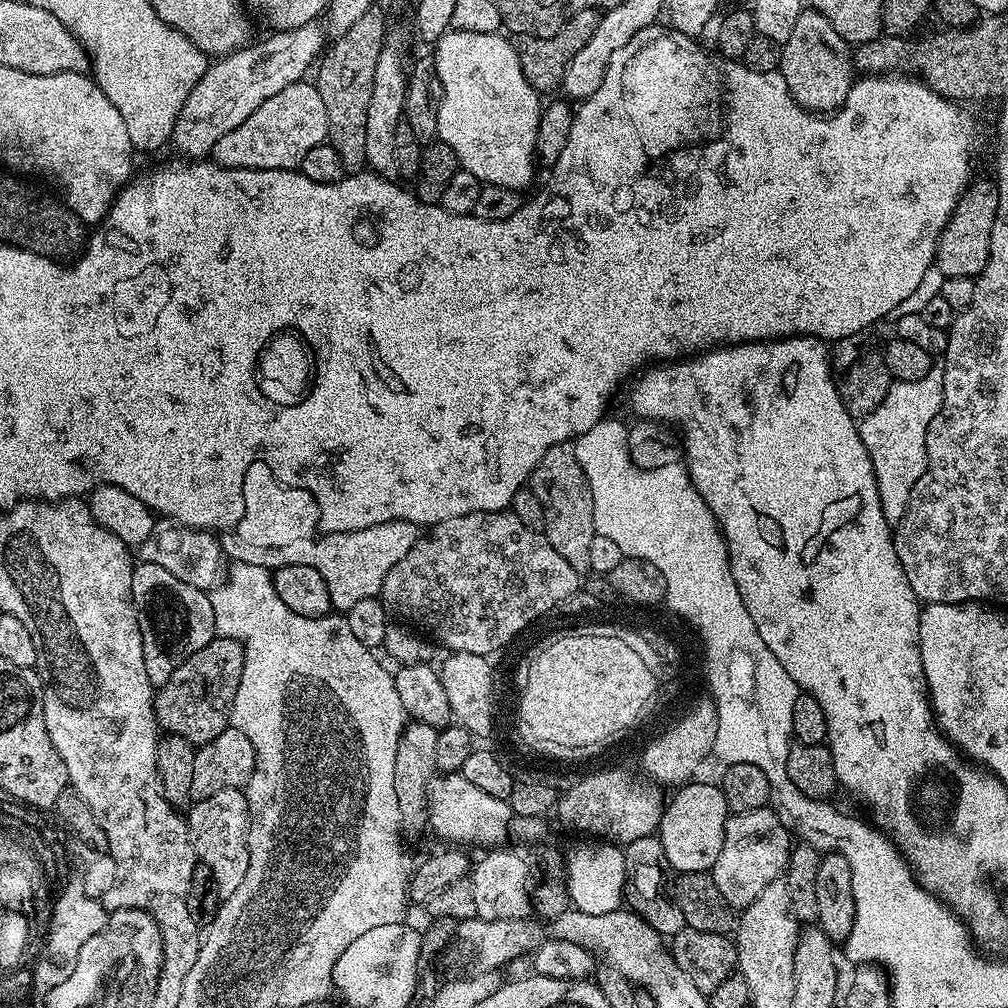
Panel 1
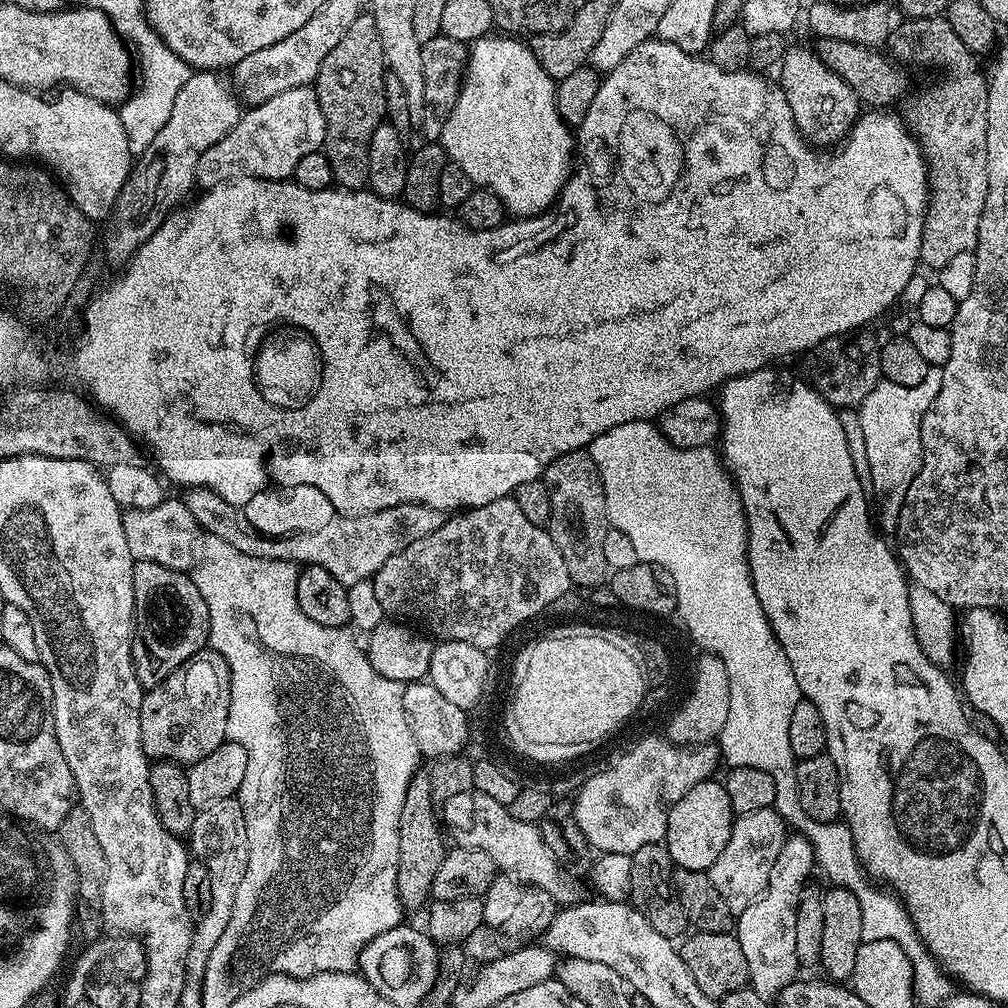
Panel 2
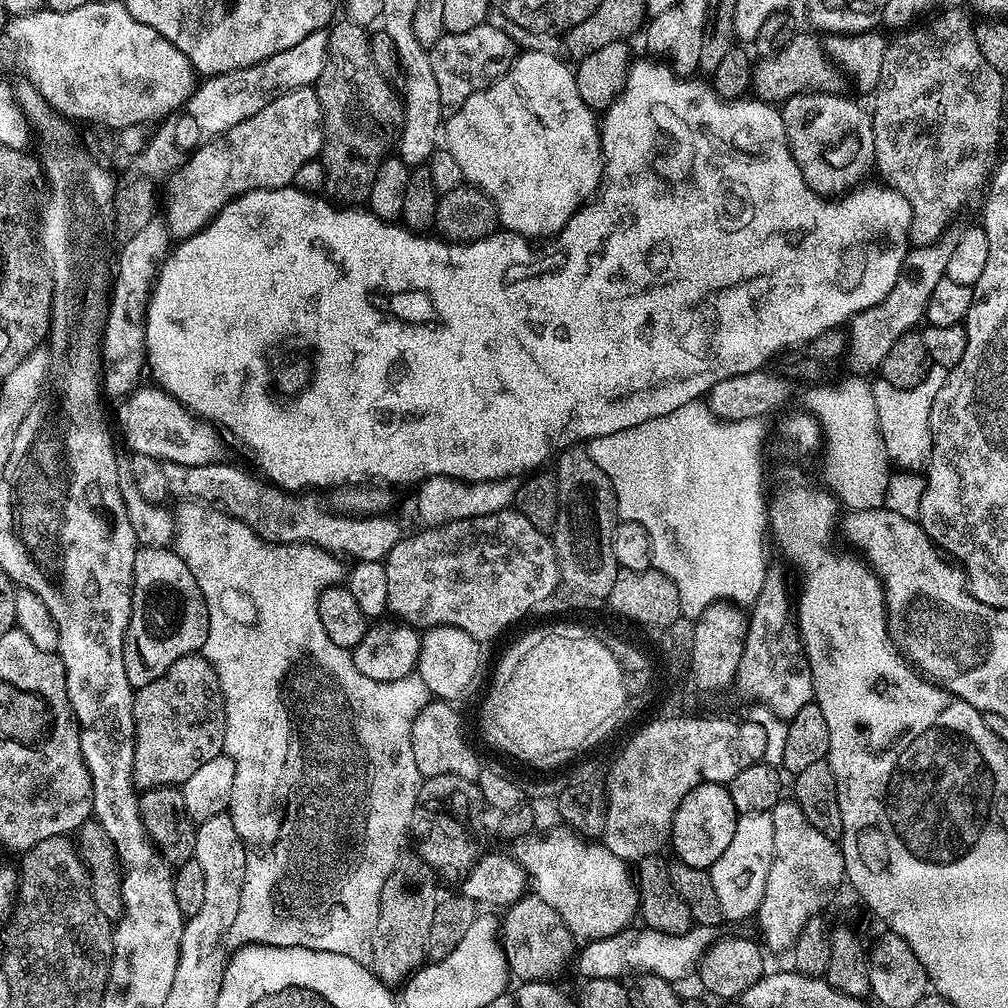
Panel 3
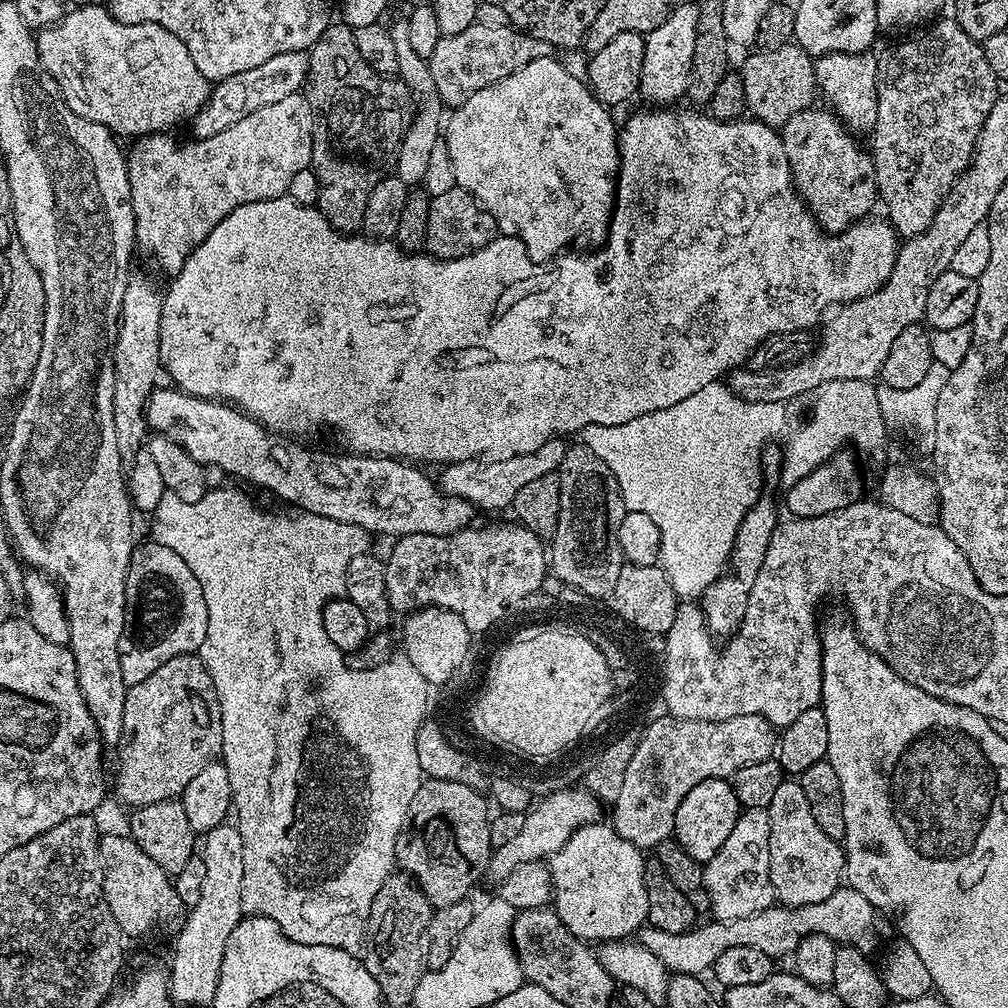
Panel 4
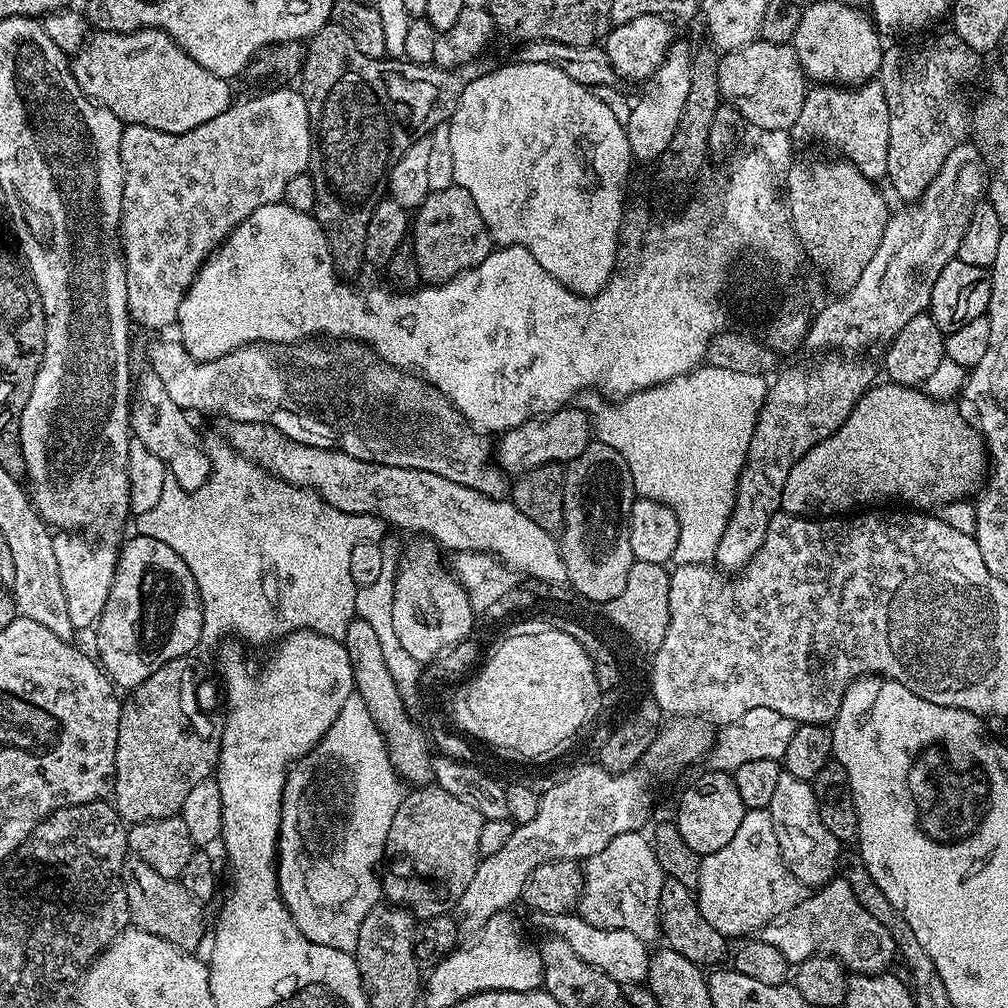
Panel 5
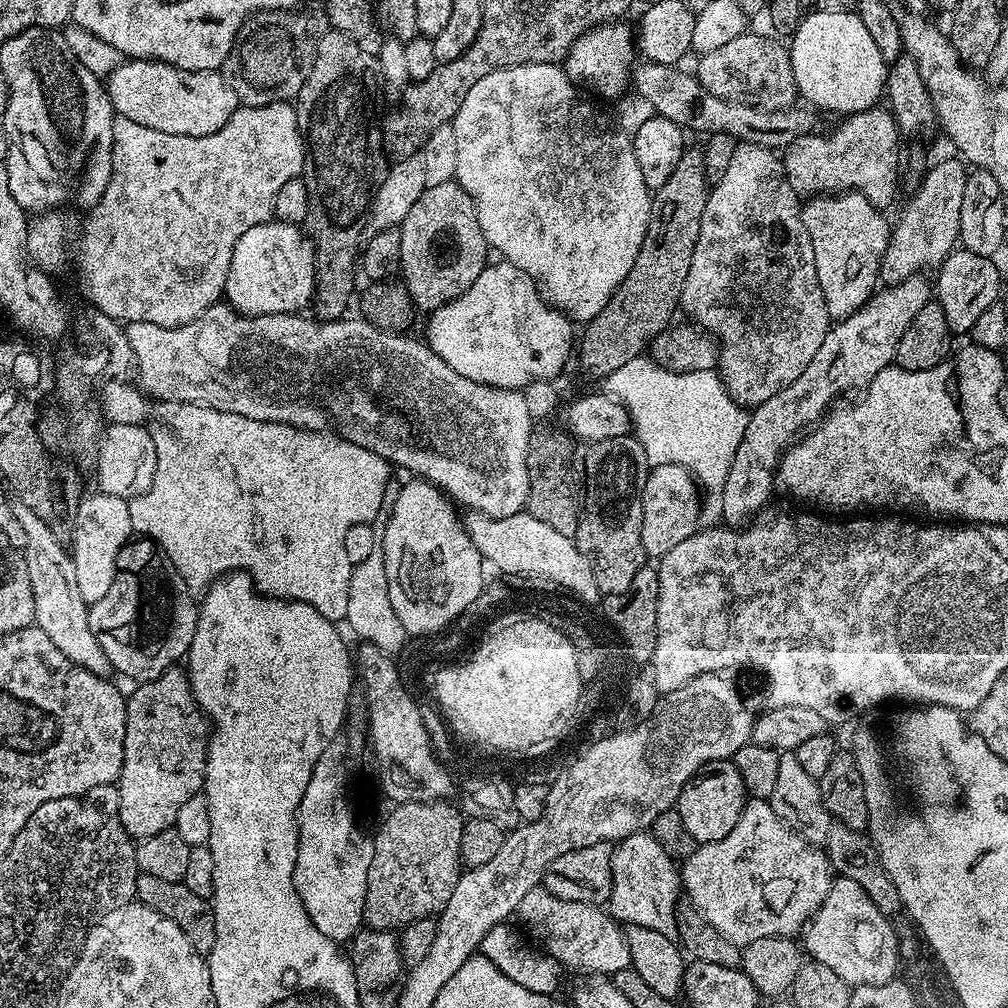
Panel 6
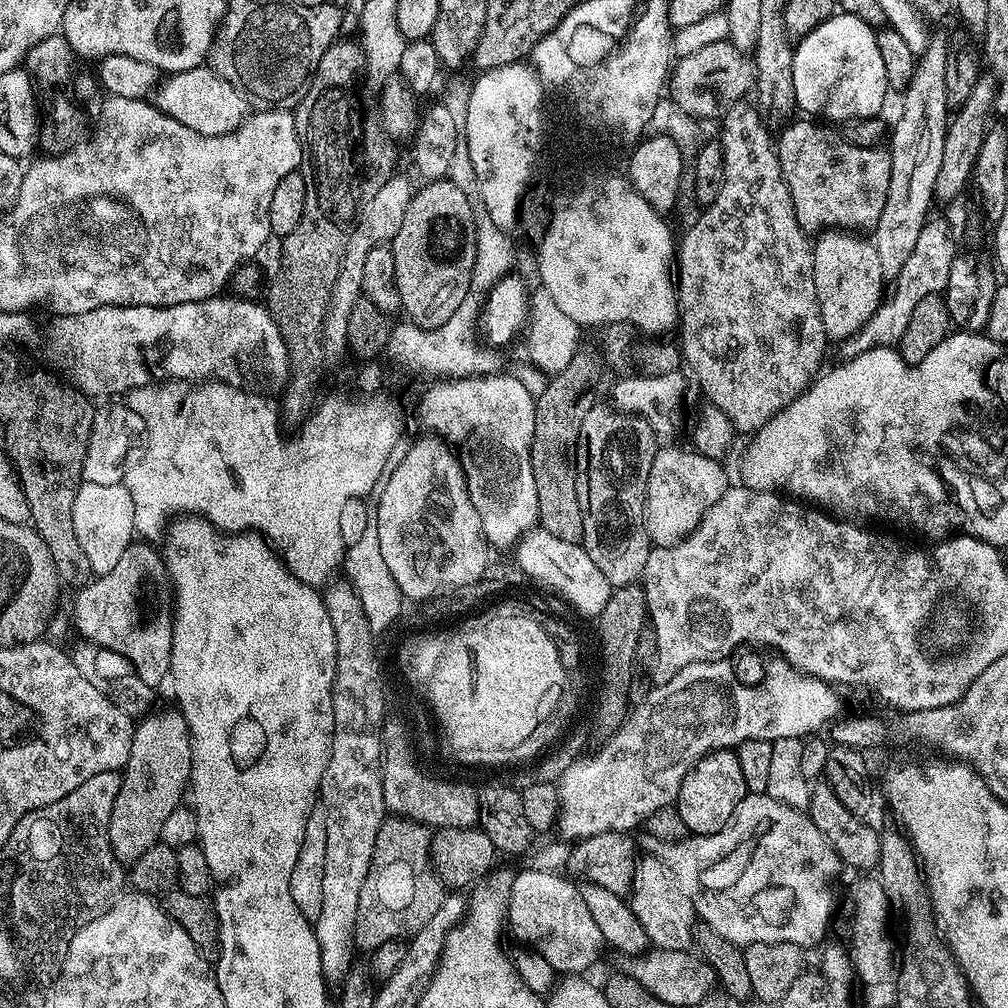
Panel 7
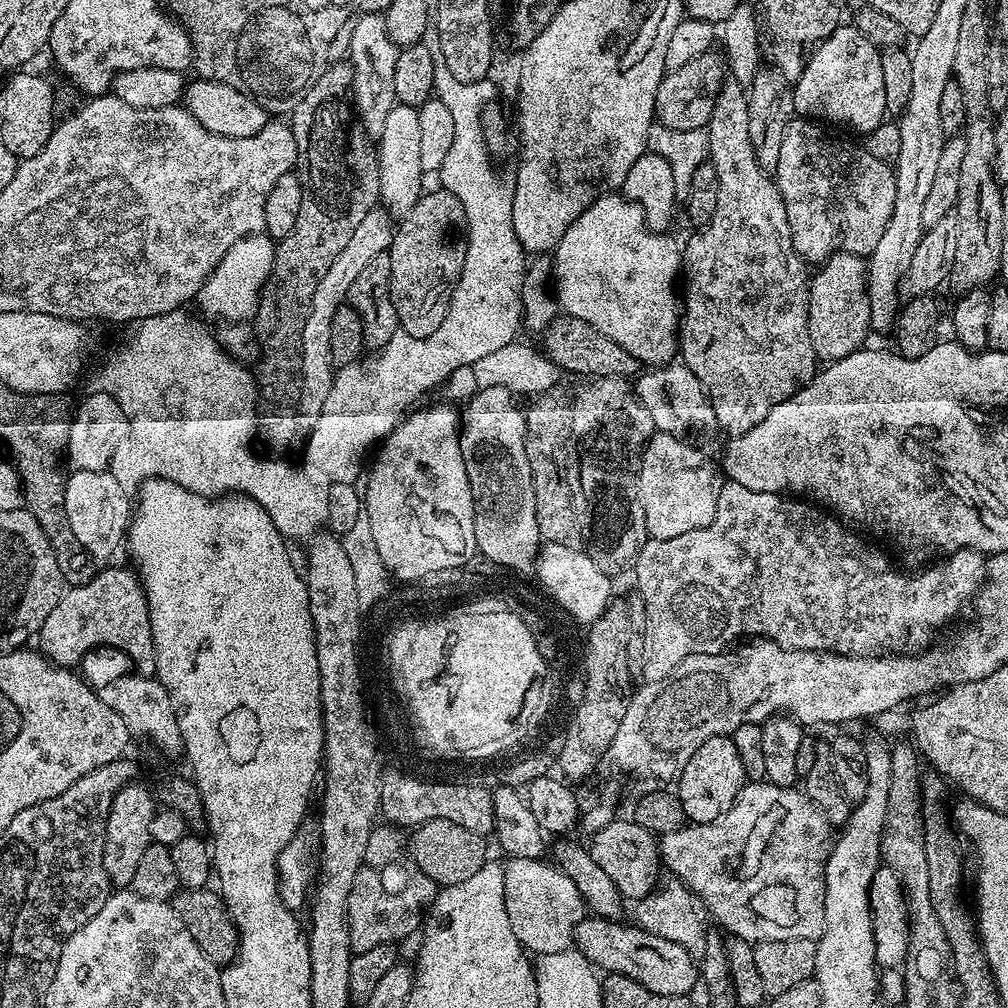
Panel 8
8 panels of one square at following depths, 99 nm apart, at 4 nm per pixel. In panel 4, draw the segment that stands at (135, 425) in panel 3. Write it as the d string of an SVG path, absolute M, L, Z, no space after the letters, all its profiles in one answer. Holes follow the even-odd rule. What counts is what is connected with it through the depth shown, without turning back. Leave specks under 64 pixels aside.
M175 386L157 387L156 391L152 393L152 397L148 400L148 410L146 413L148 427L153 433L161 436L168 436L174 442L178 443L193 457L193 459L203 466L209 466L213 464L216 468L221 468L224 472L229 472L232 476L237 476L240 481L245 485L257 484L260 488L265 488L268 492L273 492L276 496L281 496L284 500L289 500L289 505L295 506L297 509L305 512L313 512L318 514L322 518L330 518L331 520L337 520L343 524L353 524L359 528L365 528L367 532L373 534L379 534L381 532L384 536L392 536L391 538L399 538L402 536L409 536L410 534L438 534L439 536L445 536L451 532L457 532L459 528L469 527L473 523L472 512L474 513L474 505L470 502L466 502L462 498L457 496L447 495L443 488L435 479L432 480L423 472L423 467L417 466L412 462L403 462L398 458L389 458L387 456L370 456L367 454L343 454L344 456L335 456L332 452L315 452L312 448L303 448L300 444L295 444L295 439L285 438L283 435L277 434L267 428L264 425L259 424L251 416L244 415L239 408L227 403L215 400L205 400L202 396L191 396L189 392L181 392L179 388Z

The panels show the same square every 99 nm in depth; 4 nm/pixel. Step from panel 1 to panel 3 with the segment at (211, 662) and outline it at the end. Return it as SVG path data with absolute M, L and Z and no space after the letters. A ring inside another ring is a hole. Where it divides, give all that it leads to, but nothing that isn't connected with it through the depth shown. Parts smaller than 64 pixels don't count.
M193 654L178 658L162 678L150 682L150 686L135 689L132 705L134 706L134 726L136 727L136 745L134 746L134 774L137 789L153 788L162 784L183 786L210 758L218 758L224 752L226 738L226 706L220 689L220 675L203 655Z

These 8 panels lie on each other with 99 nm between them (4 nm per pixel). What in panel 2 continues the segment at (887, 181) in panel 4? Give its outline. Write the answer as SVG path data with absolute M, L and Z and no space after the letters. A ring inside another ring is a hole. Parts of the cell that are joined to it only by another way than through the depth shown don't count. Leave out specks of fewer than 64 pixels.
M947 15L905 19L903 23L893 27L892 37L887 42L891 59L904 66L913 64L916 68L937 68L944 72L917 96L909 95L903 101L902 111L902 119L920 143L928 166L930 191L920 258L923 267L939 270L958 254L973 251L978 242L978 222L982 222L988 193L986 130L989 77L980 73L977 57L962 46Z

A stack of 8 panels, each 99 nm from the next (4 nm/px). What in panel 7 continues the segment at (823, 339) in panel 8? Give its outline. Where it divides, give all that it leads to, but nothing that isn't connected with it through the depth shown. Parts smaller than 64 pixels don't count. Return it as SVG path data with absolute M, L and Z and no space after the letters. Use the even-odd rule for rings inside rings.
M824 230L815 237L812 246L820 317L824 333L832 342L846 341L866 326L886 296L886 277L878 250L875 243L864 236L867 235L852 230Z

